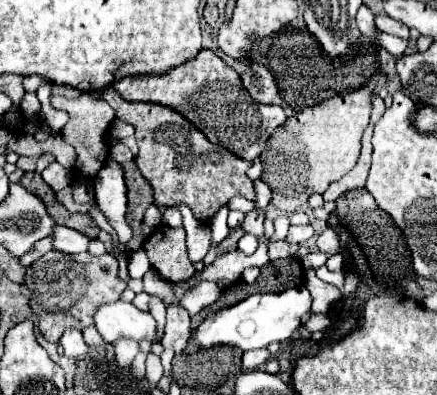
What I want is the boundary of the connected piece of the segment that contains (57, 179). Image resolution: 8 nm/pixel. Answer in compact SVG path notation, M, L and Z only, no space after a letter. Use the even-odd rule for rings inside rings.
M53 161L41 175L43 175L45 183L51 185L53 191L61 191L61 189L67 187L67 185L71 183L71 179L73 179L73 173L71 173L69 169L65 169L63 165L59 165L57 161Z

